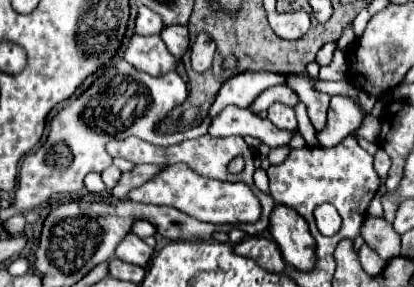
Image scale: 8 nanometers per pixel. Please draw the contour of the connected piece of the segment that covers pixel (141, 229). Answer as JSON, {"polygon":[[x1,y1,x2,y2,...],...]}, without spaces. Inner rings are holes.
{"polygon":[[138,219,138,221,134,221,134,225,132,225,130,233,138,235,140,239,146,239,146,237,154,235,154,233,156,233,156,229,154,229,154,225,150,225,148,221,140,221,140,219]]}

